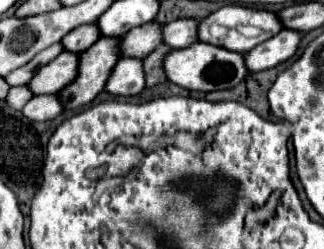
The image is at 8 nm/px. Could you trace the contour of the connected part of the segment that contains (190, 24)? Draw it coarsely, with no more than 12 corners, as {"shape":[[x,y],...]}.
{"shape":[[179,18],[163,28],[165,44],[185,48],[199,42],[199,20]]}

